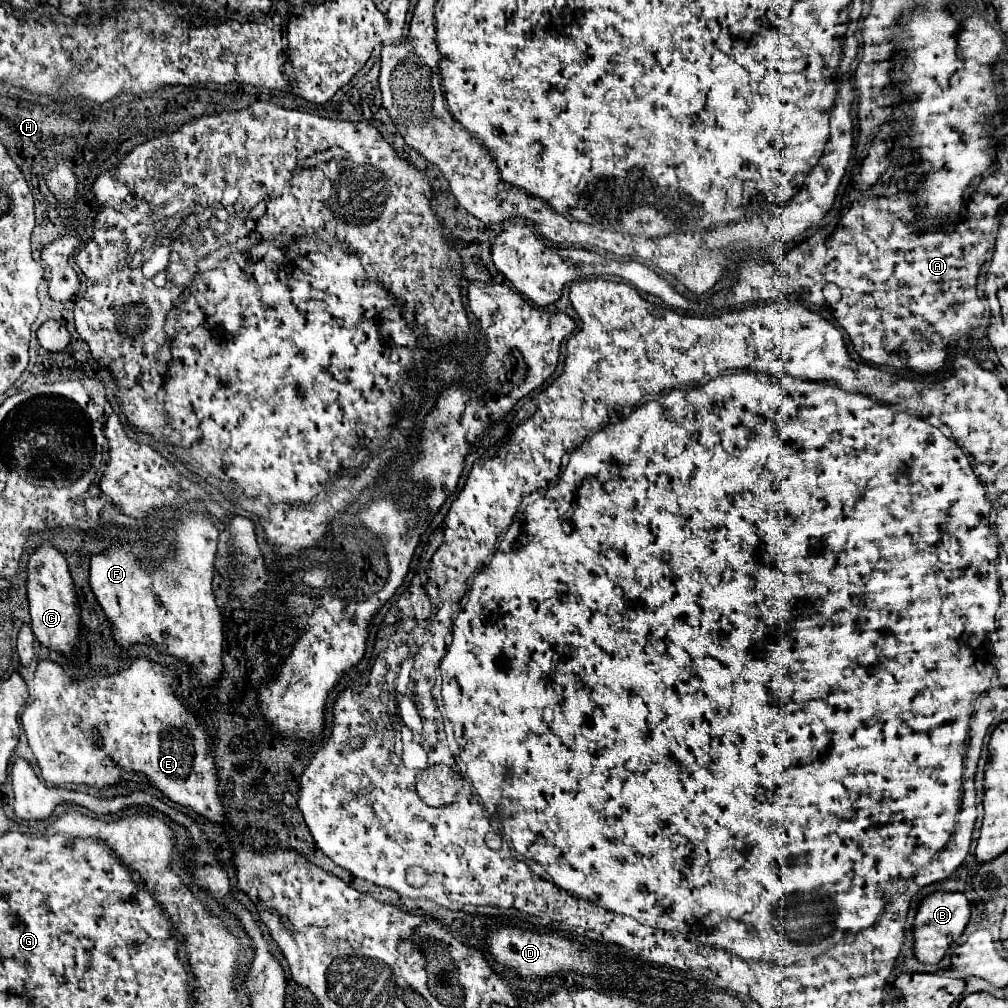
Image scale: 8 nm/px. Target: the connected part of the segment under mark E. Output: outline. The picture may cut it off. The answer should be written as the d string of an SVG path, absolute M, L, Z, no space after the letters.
M139 658L135 660L133 666L129 666L127 670L115 674L115 676L103 676L103 674L93 674L89 678L85 678L83 682L73 682L67 672L55 664L55 662L39 662L37 670L35 670L35 680L33 680L33 702L25 708L25 712L21 714L21 724L25 728L25 734L27 734L27 742L35 754L35 760L37 760L37 766L41 768L41 776L45 782L49 784L55 784L55 786L63 786L63 784L85 784L85 786L95 786L95 788L107 788L107 786L115 786L115 784L121 784L121 782L127 782L131 780L131 774L143 774L147 776L147 780L159 790L163 792L171 802L179 804L179 806L189 806L193 812L197 812L199 816L211 820L213 824L223 824L225 822L225 812L221 810L221 796L217 792L217 772L215 772L215 766L213 766L213 756L211 756L211 750L209 750L209 742L207 742L207 736L205 736L205 730L203 726L197 722L195 714L173 694L173 686L177 684L177 672L167 668L167 666L159 666L159 664L153 664L151 660L145 660L145 658Z

